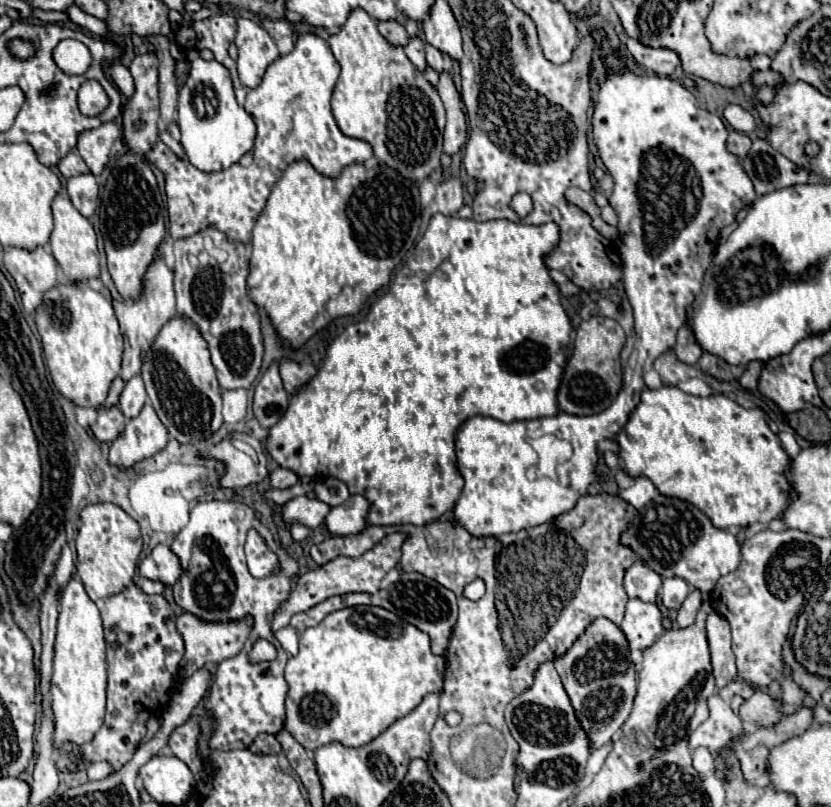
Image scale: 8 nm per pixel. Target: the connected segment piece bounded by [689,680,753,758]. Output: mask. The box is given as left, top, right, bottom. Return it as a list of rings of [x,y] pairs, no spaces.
[[[733,680],[715,696],[709,698],[709,718],[691,734],[689,750],[707,748],[713,758],[717,758],[735,738],[745,734],[741,718],[731,710],[731,698],[741,694],[749,698],[753,690],[743,680]]]

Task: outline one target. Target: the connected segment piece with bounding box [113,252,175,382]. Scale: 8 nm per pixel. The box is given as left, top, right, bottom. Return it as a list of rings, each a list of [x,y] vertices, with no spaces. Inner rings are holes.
[[[159,252],[155,262],[149,266],[145,274],[145,288],[143,294],[137,300],[125,300],[125,302],[113,302],[115,316],[121,326],[121,334],[125,338],[125,354],[121,364],[121,378],[127,382],[133,378],[133,374],[141,372],[141,364],[145,360],[145,354],[149,352],[149,346],[153,346],[161,326],[175,316],[175,292],[173,292],[173,272],[165,266],[163,254]]]

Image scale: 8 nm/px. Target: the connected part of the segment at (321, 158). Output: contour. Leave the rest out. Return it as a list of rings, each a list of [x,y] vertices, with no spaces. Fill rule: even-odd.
[[[301,34],[295,50],[277,58],[277,62],[267,68],[263,82],[247,94],[245,110],[257,126],[253,162],[249,166],[233,164],[227,170],[205,174],[187,160],[177,158],[171,148],[159,140],[145,158],[165,174],[170,236],[175,240],[187,238],[205,226],[215,226],[229,238],[247,244],[273,184],[291,162],[307,160],[319,174],[337,178],[345,166],[369,160],[373,156],[371,146],[345,136],[331,114],[331,97],[338,78],[339,62],[327,42],[315,34]]]

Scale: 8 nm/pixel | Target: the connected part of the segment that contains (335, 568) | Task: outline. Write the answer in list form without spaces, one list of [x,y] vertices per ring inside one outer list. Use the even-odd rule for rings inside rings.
[[[403,532],[387,534],[387,538],[377,542],[377,546],[373,546],[373,550],[367,550],[361,558],[335,558],[333,562],[327,562],[323,566],[317,566],[315,570],[309,570],[309,572],[301,574],[297,578],[297,584],[291,590],[289,598],[277,608],[277,614],[273,616],[273,632],[283,628],[283,626],[287,626],[293,614],[305,612],[305,610],[317,606],[319,602],[323,602],[323,600],[327,600],[331,596],[339,596],[339,594],[347,594],[347,592],[369,592],[369,594],[375,594],[379,590],[379,582],[383,580],[383,576],[391,568],[395,568],[399,564],[401,546],[403,546],[405,538],[407,536]]]

